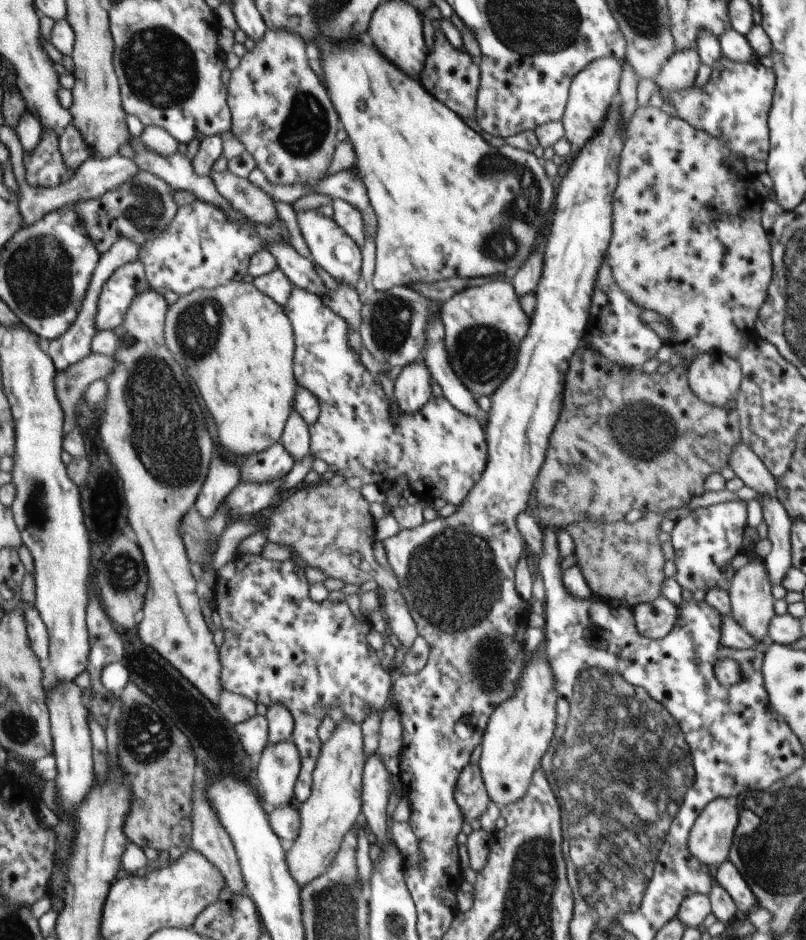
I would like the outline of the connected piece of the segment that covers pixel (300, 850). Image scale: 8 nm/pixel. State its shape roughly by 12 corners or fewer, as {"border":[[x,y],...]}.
{"border":[[360,723],[323,743],[300,835],[287,852],[301,886],[333,866],[361,817]]}

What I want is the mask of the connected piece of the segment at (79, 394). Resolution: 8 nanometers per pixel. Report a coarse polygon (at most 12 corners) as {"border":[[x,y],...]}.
{"border":[[91,353],[58,371],[65,432],[78,424],[86,389],[112,371],[114,358]]}

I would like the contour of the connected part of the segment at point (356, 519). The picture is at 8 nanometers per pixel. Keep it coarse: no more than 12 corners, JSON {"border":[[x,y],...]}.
{"border":[[346,482],[302,485],[262,532],[329,579],[375,588],[407,651],[417,625],[373,558],[375,521]]}

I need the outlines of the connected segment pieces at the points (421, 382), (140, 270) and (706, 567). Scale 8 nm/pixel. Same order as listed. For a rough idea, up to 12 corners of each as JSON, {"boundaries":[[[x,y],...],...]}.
{"boundaries":[[[421,358],[406,364],[393,384],[401,413],[419,410],[431,395]],[[143,261],[103,285],[96,329],[115,331],[135,297],[151,289]],[[745,502],[690,510],[669,533],[685,595],[728,590]]]}

